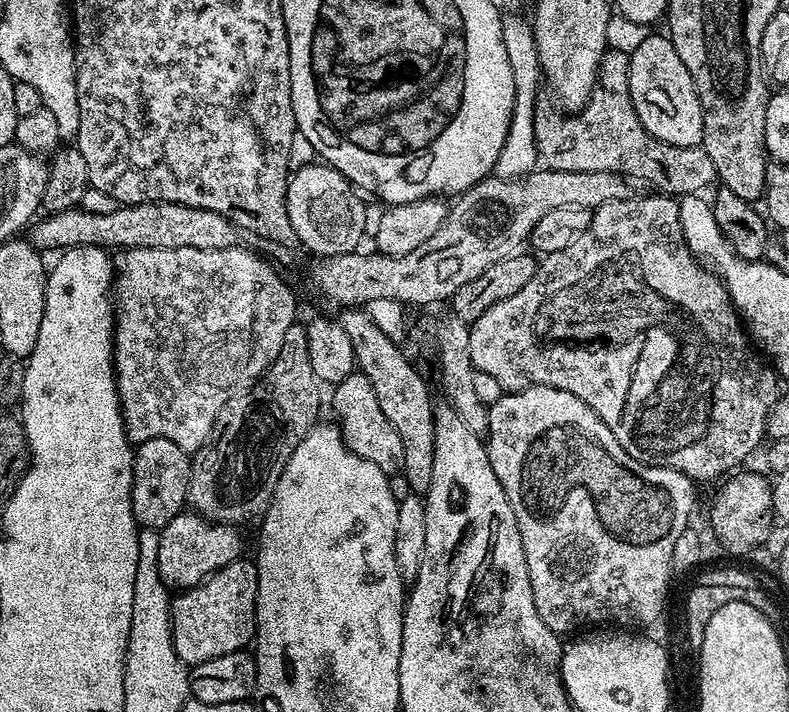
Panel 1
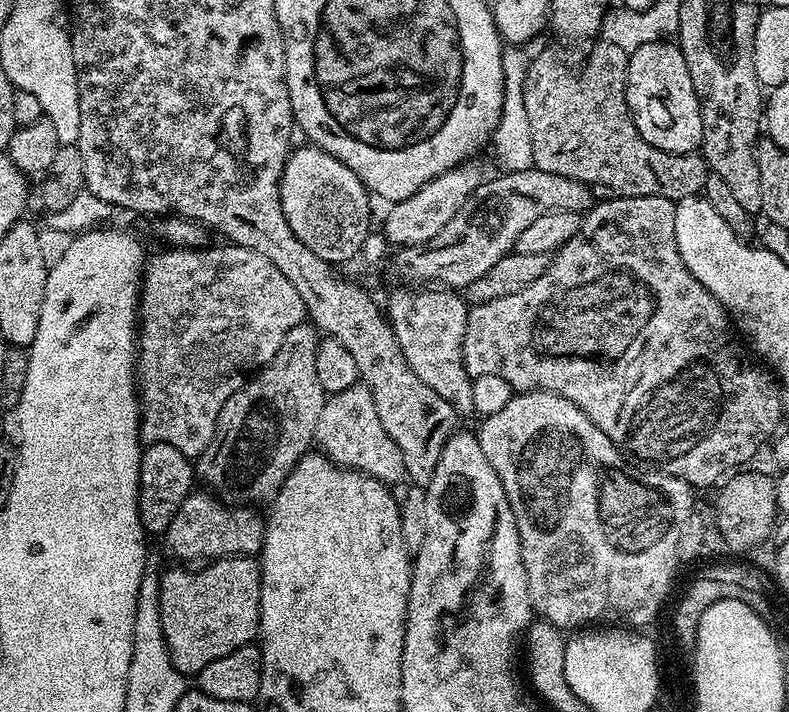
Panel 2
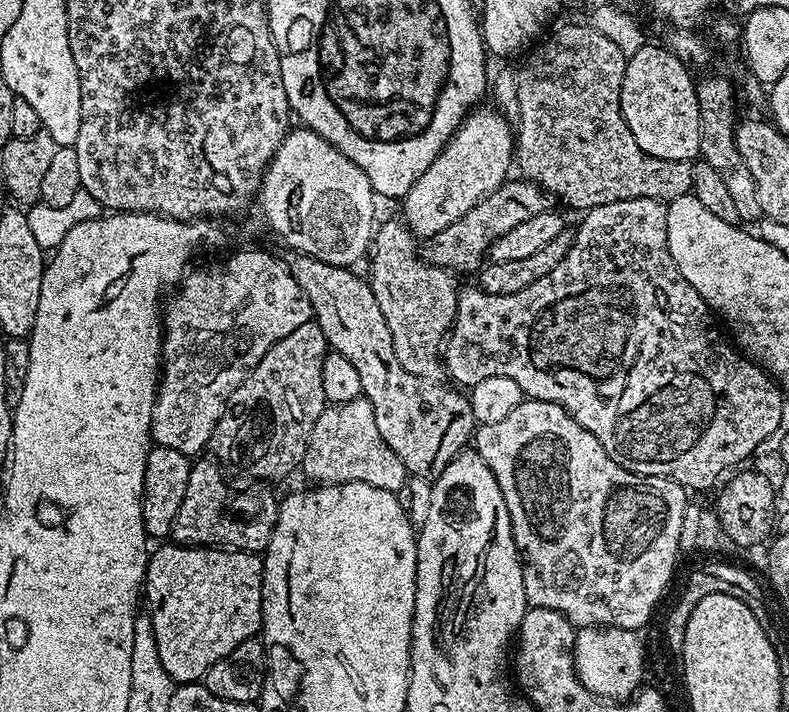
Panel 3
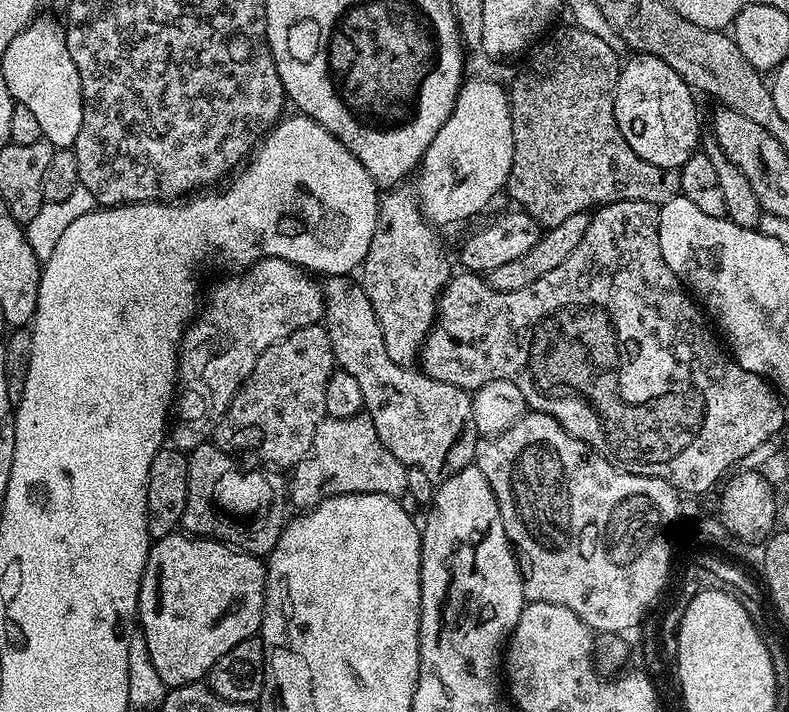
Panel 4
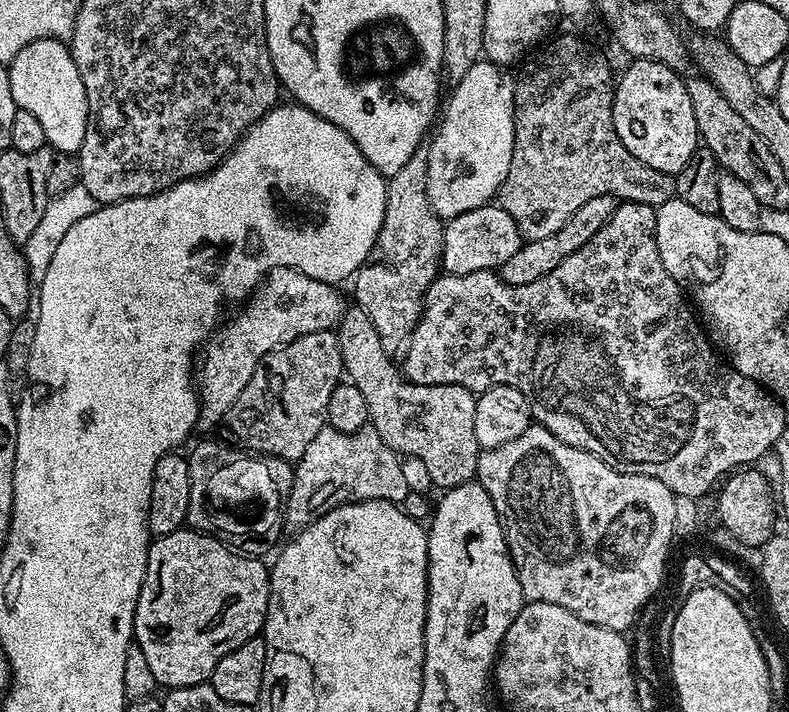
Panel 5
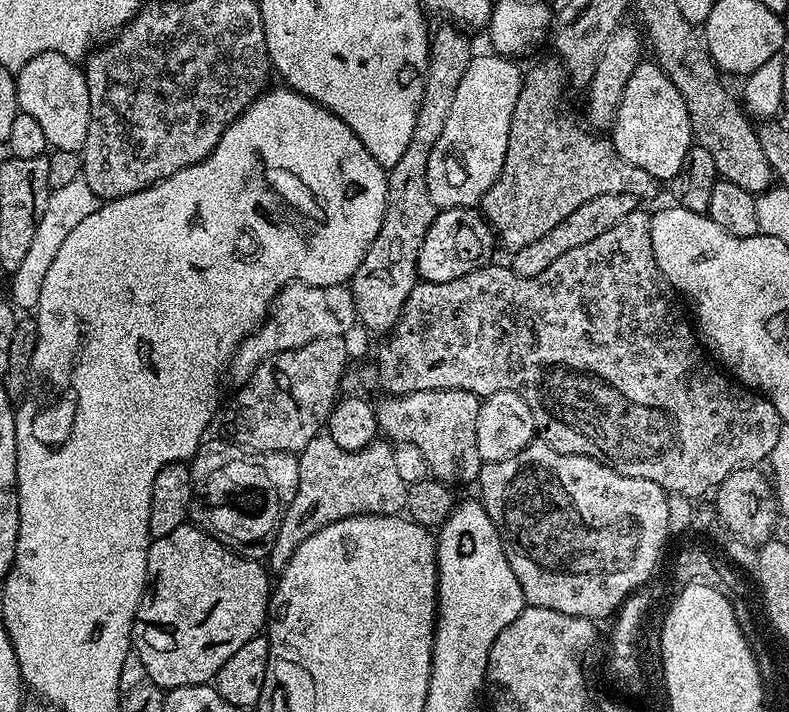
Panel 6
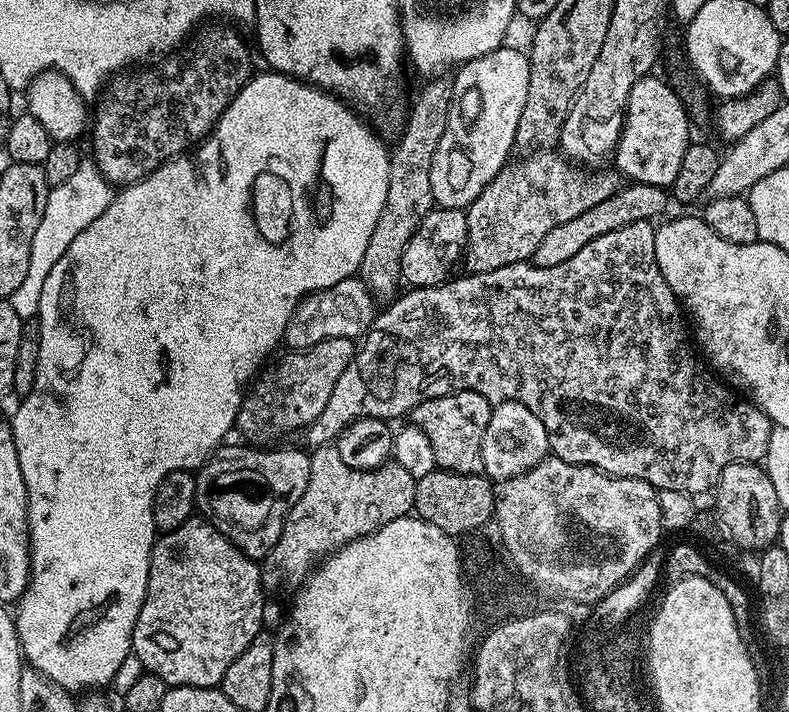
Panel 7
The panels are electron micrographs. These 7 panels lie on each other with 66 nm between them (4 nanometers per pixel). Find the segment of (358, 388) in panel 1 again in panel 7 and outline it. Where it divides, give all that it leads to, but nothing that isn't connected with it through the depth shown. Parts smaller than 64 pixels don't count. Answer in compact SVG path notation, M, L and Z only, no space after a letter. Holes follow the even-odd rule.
M320 446L311 453L310 482L306 486L306 494L298 498L298 502L288 511L282 534L278 542L270 549L260 564L260 583L265 593L284 592L288 587L299 585L309 573L311 558L315 552L335 549L337 546L355 539L367 532L373 532L386 522L394 522L398 518L409 515L414 508L416 481L404 472L402 466L395 462L384 462L371 470L361 470L346 466L334 446Z

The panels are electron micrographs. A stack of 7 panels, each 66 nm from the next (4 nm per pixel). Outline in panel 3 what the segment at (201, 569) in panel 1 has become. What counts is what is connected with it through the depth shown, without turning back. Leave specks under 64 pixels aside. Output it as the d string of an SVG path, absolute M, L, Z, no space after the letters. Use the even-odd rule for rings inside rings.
M197 459L192 466L190 482L186 482L186 498L182 498L182 506L178 506L178 514L172 523L171 539L178 544L189 546L231 546L241 552L263 553L268 547L272 531L276 525L277 501L268 500L264 504L264 512L260 508L251 508L244 500L235 500L228 484L224 481L221 465L215 459Z

